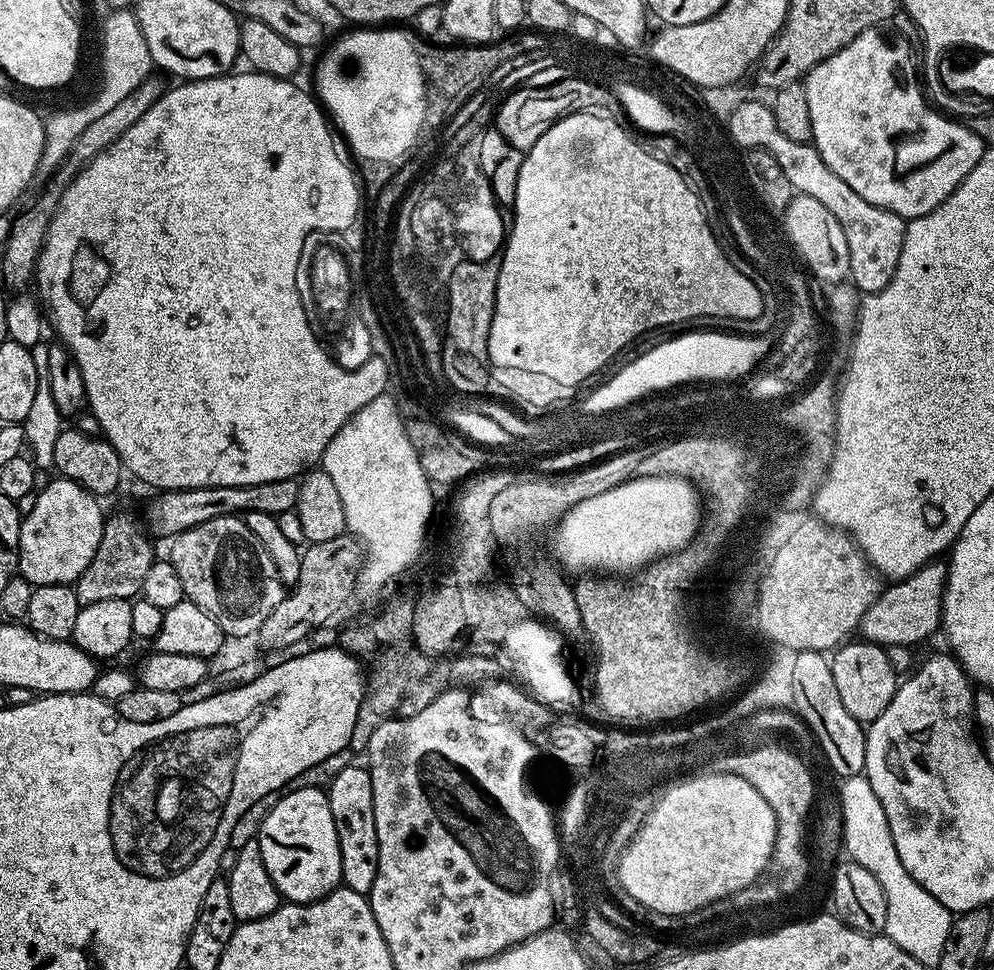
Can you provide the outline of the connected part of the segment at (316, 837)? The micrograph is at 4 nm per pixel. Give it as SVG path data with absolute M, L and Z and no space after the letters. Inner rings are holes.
M323 787L285 791L279 802L266 814L258 839L262 862L266 862L266 874L270 874L285 901L309 904L341 887L342 854L338 850L338 830L334 830L334 814L330 814L328 794Z

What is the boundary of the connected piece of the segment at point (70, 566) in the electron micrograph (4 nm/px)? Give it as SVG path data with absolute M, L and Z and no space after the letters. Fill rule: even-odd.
M61 476L54 478L45 487L43 485L39 489L33 499L35 502L30 512L25 513L20 523L17 571L19 575L26 577L33 587L75 583L97 553L106 519L106 512L103 512L100 506L99 497L85 490L84 487L78 486L73 480Z

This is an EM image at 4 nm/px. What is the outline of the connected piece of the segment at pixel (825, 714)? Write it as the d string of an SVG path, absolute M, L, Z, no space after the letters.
M798 652L793 688L795 711L799 719L803 722L805 720L809 730L816 735L816 740L820 743L829 766L840 775L840 778L861 775L866 762L866 746L864 745L866 732L860 721L850 714L850 710L842 706L838 686L834 686L831 659L823 652Z

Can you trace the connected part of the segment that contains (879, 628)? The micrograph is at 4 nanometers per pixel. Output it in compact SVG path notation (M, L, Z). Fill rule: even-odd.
M944 562L923 564L913 576L889 583L880 597L866 610L858 632L867 643L908 648L920 644L927 636L939 633L944 619L944 591L948 581L948 565Z

